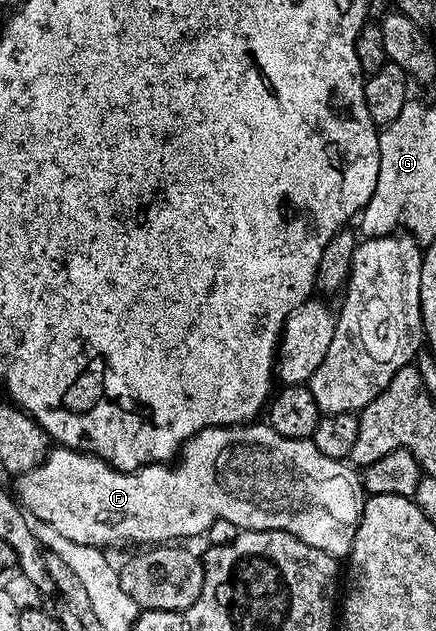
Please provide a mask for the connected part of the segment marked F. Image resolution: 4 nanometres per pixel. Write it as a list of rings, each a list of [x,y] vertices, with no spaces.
[[[250,422],[244,426],[230,426],[228,428],[205,428],[197,432],[191,439],[186,440],[179,452],[179,459],[170,466],[168,463],[145,464],[142,468],[137,468],[134,472],[119,472],[107,460],[102,460],[100,456],[94,456],[88,452],[78,452],[75,448],[57,446],[46,455],[37,467],[30,472],[20,473],[16,477],[17,492],[16,499],[20,507],[34,521],[42,520],[46,524],[46,529],[63,534],[63,538],[71,538],[71,542],[83,544],[87,548],[94,550],[108,549],[108,544],[141,544],[137,546],[161,546],[166,542],[177,542],[180,536],[197,536],[200,532],[205,532],[216,520],[226,520],[229,524],[234,524],[234,529],[242,532],[262,532],[263,530],[275,530],[276,532],[286,532],[303,542],[307,546],[315,546],[315,550],[323,550],[327,554],[338,558],[348,557],[353,548],[353,539],[357,533],[357,527],[361,521],[361,515],[365,509],[367,493],[360,475],[352,472],[354,469],[348,463],[340,460],[333,460],[325,457],[313,444],[312,439],[292,440],[283,438],[274,428],[269,427],[265,422]]]

